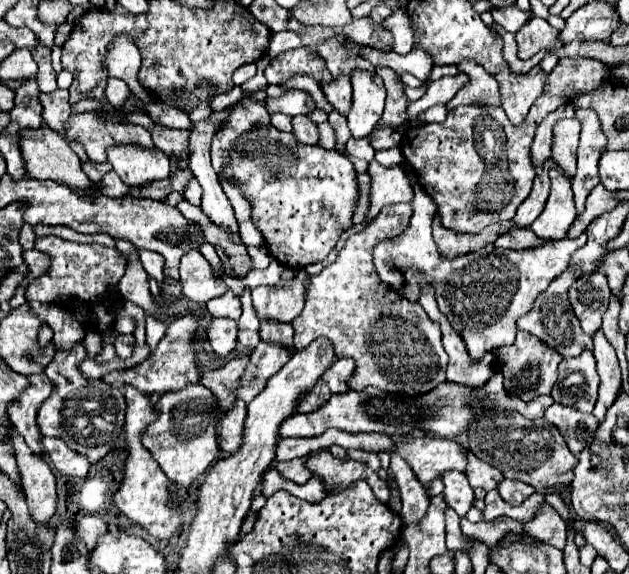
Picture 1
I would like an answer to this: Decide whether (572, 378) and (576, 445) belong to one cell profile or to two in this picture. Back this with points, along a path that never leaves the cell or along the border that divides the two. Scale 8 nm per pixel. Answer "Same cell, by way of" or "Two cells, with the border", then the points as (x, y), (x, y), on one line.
Two cells, with the border (554, 401), (559, 402), (559, 404), (563, 404), (563, 406), (572, 406), (577, 410), (583, 411), (584, 413), (593, 413)

